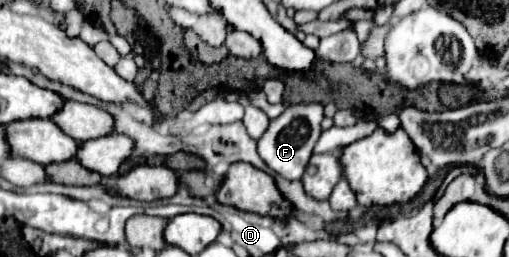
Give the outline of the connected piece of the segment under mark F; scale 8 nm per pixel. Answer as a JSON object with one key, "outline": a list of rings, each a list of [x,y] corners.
{"outline":[[[287,104],[285,112],[271,120],[269,130],[259,138],[259,156],[279,176],[287,180],[299,180],[311,158],[311,150],[321,136],[323,106],[321,104]]]}

